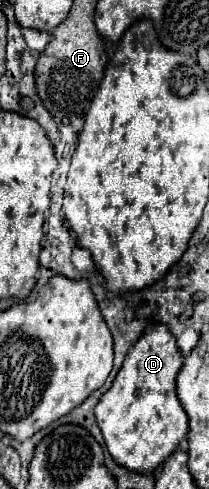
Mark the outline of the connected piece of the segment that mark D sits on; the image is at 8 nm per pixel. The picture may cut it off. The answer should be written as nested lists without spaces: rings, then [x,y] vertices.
[[[152,324],[152,328],[148,328],[148,332],[144,332],[144,336],[140,336],[140,340],[128,350],[112,388],[96,404],[96,422],[102,430],[106,448],[120,466],[134,472],[152,472],[178,448],[180,440],[188,434],[188,416],[176,398],[176,374],[182,368],[182,360],[182,352],[172,332],[164,328],[164,324]]]

